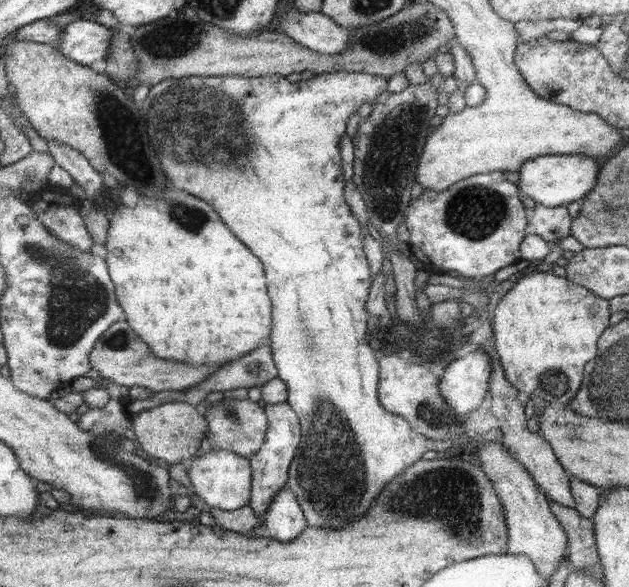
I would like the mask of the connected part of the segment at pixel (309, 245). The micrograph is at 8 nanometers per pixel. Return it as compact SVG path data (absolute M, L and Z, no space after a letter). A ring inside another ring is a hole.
M335 71L319 74L307 81L300 80L289 83L279 75L249 77L220 76L185 78L166 78L160 83L152 85L148 94L141 103L141 111L144 113L145 125L148 125L149 137L153 141L153 149L157 149L157 157L161 157L161 167L165 177L177 187L187 193L193 193L193 197L201 197L207 205L213 205L221 217L225 217L225 225L261 257L261 263L265 265L265 277L269 277L269 297L273 297L273 321L272 331L269 334L269 348L272 360L277 372L277 378L284 382L288 390L286 402L296 414L300 423L300 444L297 445L295 456L288 469L286 486L293 491L303 510L307 521L307 527L320 527L321 529L340 529L349 525L351 521L359 519L367 513L367 509L373 505L375 495L384 489L396 476L400 476L410 465L421 460L426 451L439 452L446 450L447 445L457 445L457 442L433 442L425 435L416 433L412 427L404 421L404 418L396 414L388 413L388 410L380 404L379 400L379 373L375 353L367 345L367 319L370 315L365 307L367 291L369 291L369 264L363 251L364 235L360 223L351 215L351 208L345 203L343 188L345 179L341 173L340 153L337 147L340 135L345 131L349 116L354 114L362 103L369 103L387 89L387 81L383 77L373 74Z

